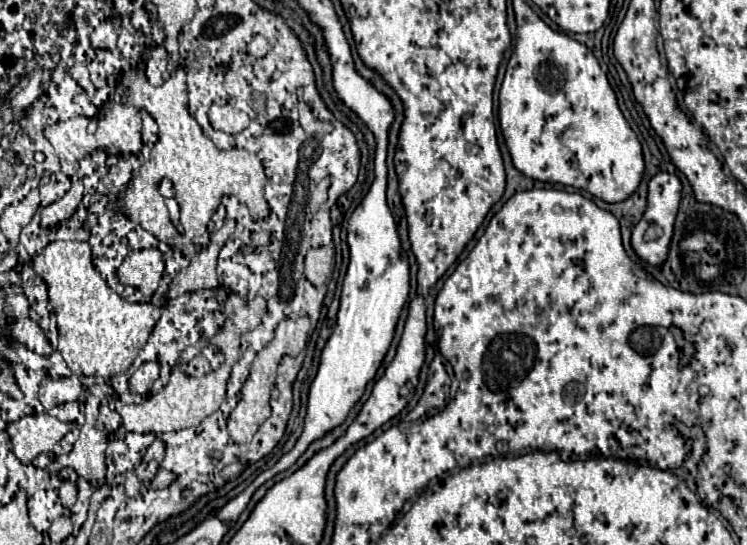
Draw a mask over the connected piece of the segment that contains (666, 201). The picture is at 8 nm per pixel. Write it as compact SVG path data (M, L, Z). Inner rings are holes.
M659 172L649 180L649 194L647 194L647 210L639 224L632 229L631 246L635 254L653 266L661 266L667 260L669 242L674 233L674 222L681 200L681 180L675 174ZM663 234L663 236L657 236Z

